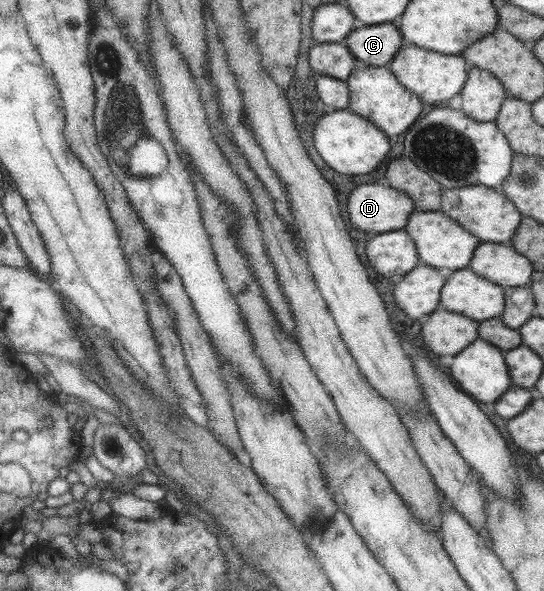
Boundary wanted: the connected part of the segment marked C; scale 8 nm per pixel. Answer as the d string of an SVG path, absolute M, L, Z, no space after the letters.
M396 23L357 25L348 33L344 45L359 66L384 67L400 50L402 34L396 29Z

